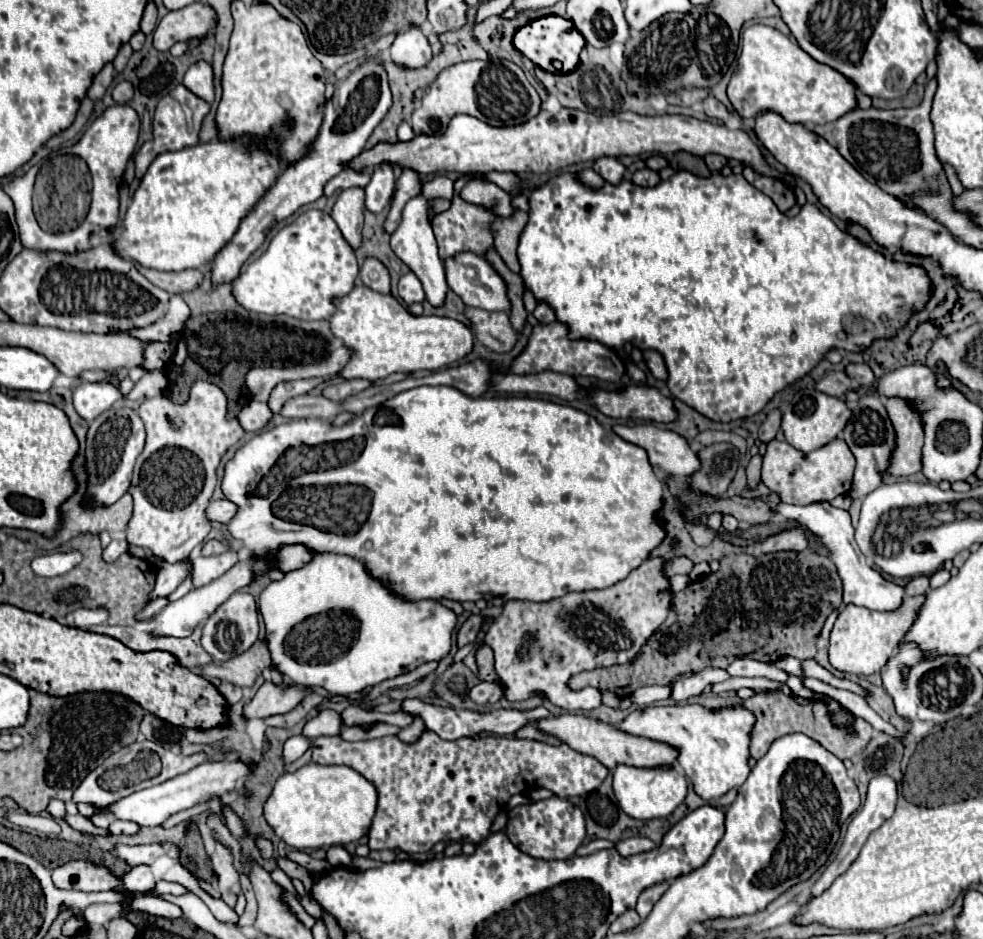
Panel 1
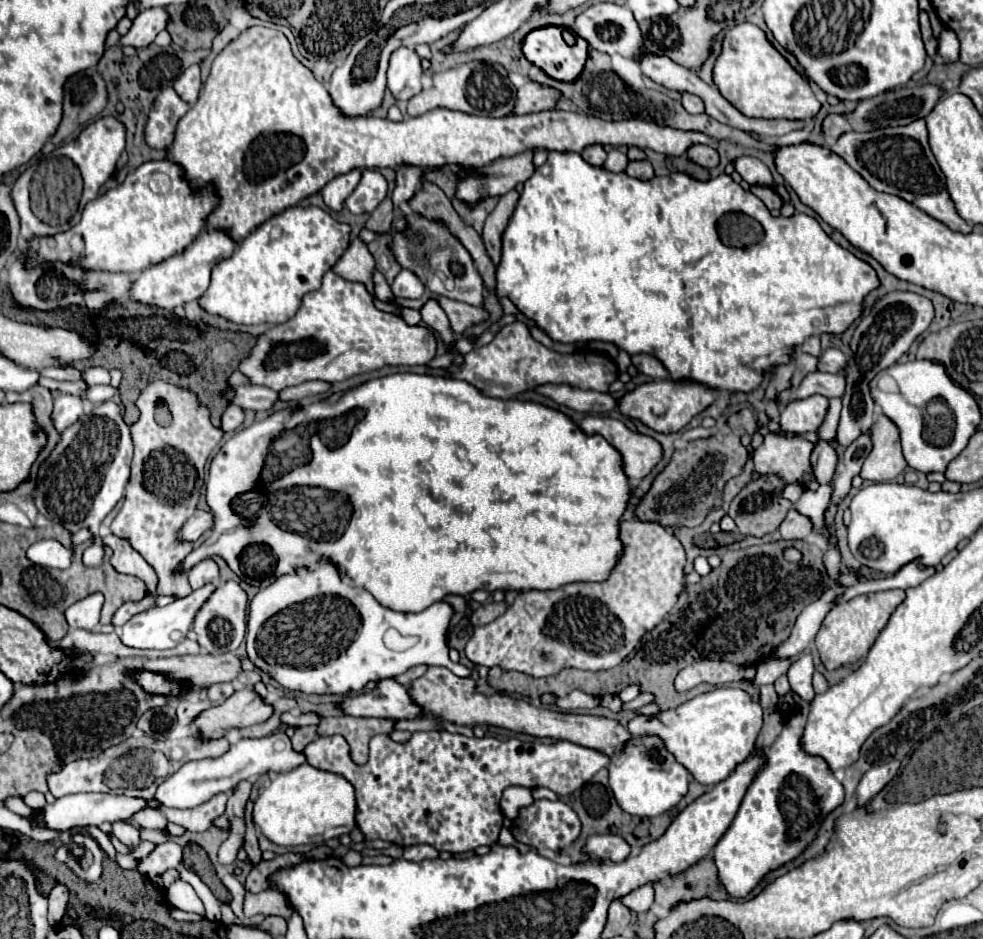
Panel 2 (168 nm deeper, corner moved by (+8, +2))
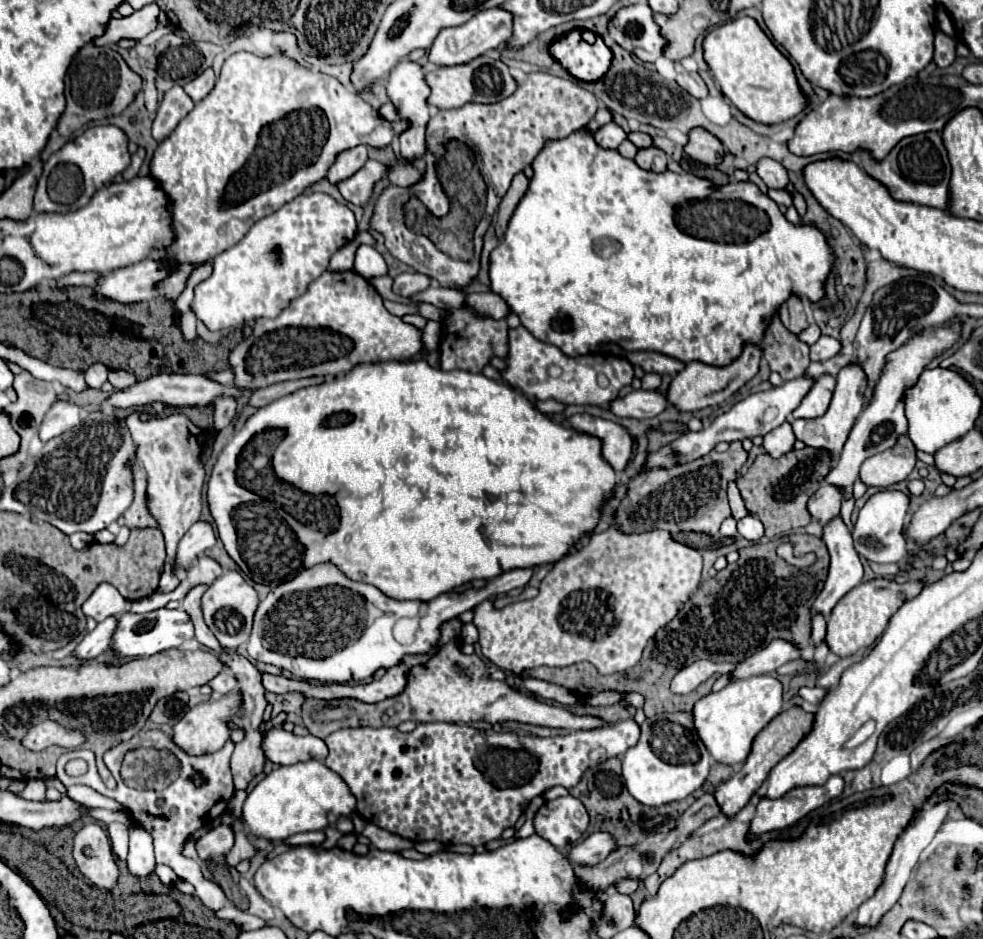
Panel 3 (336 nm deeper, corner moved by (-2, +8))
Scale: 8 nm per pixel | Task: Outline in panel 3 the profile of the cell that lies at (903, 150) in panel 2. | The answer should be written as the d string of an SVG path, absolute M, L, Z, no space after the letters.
M929 132L929 134L913 136L913 138L903 138L889 152L889 156L881 162L873 162L873 158L869 158L869 154L861 154L861 152L859 152L859 158L861 158L867 174L871 178L875 178L877 182L881 182L891 192L891 196L895 200L945 210L945 202L949 202L947 188L949 188L951 166L949 166L947 150L943 146L943 140L941 140L939 132Z

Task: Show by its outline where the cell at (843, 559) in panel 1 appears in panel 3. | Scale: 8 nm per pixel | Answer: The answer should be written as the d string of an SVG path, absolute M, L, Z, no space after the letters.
M859 362L845 364L837 374L837 386L835 386L829 410L823 416L813 418L813 420L793 420L793 432L795 432L797 440L803 440L803 444L813 446L813 448L825 448L833 456L839 456L841 446L845 444L845 438L849 436L849 430L853 428L853 422L857 420L857 414L861 414L861 410L863 410L867 382L869 382L867 374L859 366Z

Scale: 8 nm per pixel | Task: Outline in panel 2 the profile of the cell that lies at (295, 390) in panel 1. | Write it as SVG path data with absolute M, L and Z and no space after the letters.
M327 272L327 276L323 276L323 286L303 296L303 306L289 322L267 330L257 338L257 346L251 350L249 358L239 364L239 368L251 380L251 384L267 386L275 392L281 392L289 386L297 386L307 380L325 380L333 384L347 380L355 374L379 370L383 366L427 364L435 354L437 338L431 328L409 326L401 316L375 308L373 296L361 282L349 282L337 276L335 272Z

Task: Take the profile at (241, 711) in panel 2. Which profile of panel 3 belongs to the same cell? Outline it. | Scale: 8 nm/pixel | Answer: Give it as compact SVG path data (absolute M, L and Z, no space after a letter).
M239 692L227 694L221 700L215 702L203 702L195 708L191 708L175 726L173 726L173 742L187 754L199 756L199 754L211 754L217 752L219 748L223 748L223 744L229 738L229 728L227 722L233 720L235 716L239 716L239 704L241 704L241 696Z

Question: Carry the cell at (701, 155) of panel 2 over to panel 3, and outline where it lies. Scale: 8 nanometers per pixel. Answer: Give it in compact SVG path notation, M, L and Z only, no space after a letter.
M693 128L689 132L689 142L685 144L683 152L691 160L705 166L717 166L725 156L725 148L721 146L721 140L709 134L705 128Z

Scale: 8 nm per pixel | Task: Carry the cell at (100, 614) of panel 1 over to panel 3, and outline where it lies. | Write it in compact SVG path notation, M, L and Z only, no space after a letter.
M107 582L99 584L95 592L87 598L83 604L85 616L95 618L97 622L103 622L109 616L119 616L123 612L131 610L131 602L119 594L119 590Z

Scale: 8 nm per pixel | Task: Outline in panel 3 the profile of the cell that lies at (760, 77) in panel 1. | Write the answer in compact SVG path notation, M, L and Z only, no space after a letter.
M749 16L725 22L703 40L703 58L721 86L721 92L751 120L759 124L779 124L797 116L807 98L797 86L791 62L773 46L757 22Z

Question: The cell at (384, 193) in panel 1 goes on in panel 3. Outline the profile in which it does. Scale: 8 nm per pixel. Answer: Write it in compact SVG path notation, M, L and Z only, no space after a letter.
M367 160L365 166L361 170L357 170L353 176L337 182L337 188L347 202L363 206L369 200L375 182L379 182L385 176L385 170L387 168L383 164L379 164L375 160Z

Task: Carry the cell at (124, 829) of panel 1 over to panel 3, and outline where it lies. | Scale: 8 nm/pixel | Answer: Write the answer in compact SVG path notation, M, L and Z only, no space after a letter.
M141 826L129 828L129 856L127 868L133 876L149 876L155 872L155 856L153 856L153 840Z

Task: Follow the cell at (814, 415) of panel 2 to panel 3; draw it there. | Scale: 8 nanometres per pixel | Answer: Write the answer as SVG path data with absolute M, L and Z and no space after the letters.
M821 374L815 378L811 390L805 394L801 404L793 410L793 418L819 418L827 412L835 388L835 378L831 374Z

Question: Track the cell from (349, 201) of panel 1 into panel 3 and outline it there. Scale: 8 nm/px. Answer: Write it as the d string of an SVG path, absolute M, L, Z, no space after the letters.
M359 144L355 148L343 150L335 156L331 168L327 170L327 180L331 184L337 184L341 178L349 178L349 174L355 174L365 162L367 162L367 146Z

